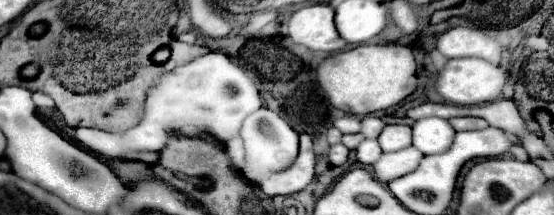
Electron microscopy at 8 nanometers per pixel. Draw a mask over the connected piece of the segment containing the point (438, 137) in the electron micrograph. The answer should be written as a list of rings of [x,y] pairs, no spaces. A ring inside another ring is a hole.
[[[426,117],[418,119],[412,125],[414,131],[414,147],[420,149],[424,155],[436,155],[450,149],[456,131],[446,119],[440,117]]]

